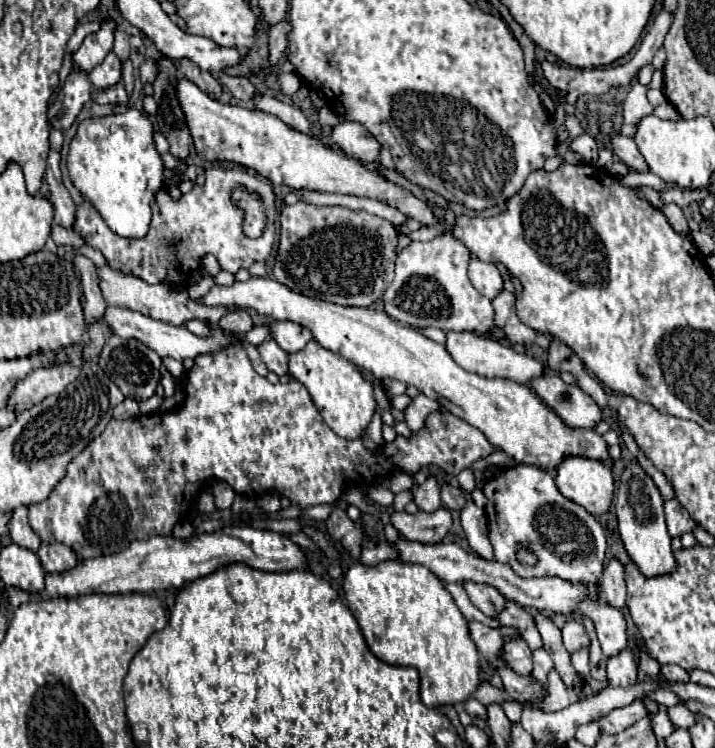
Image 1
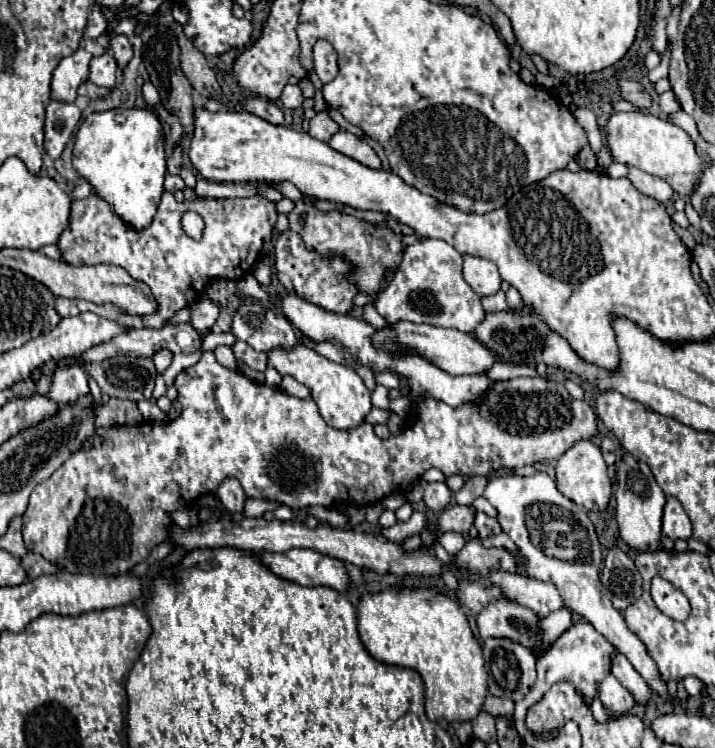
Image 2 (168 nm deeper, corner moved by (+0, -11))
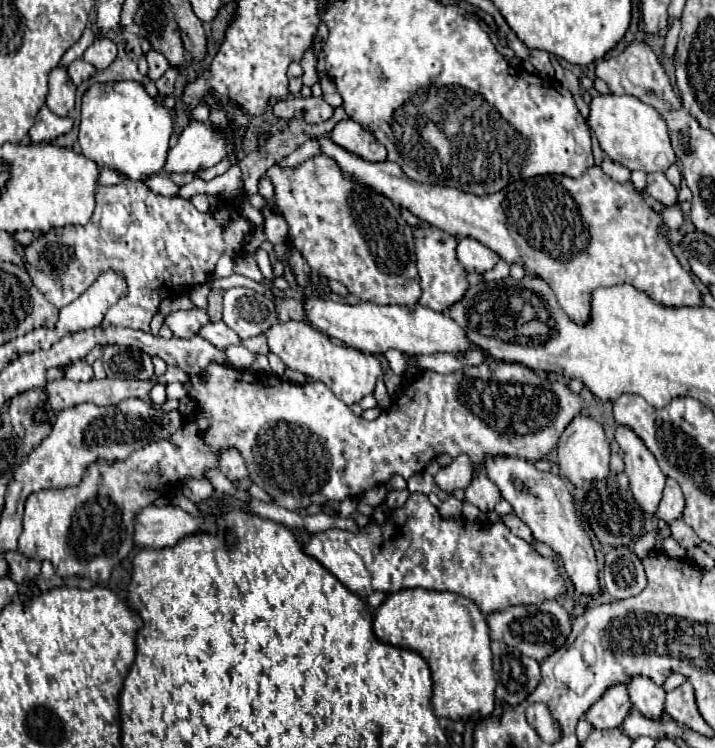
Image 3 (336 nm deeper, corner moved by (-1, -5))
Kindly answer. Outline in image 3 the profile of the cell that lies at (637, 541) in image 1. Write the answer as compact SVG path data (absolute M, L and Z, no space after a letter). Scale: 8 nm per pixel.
M617 427L615 441L621 447L619 455L625 461L625 475L629 477L631 495L635 497L639 509L653 517L663 497L665 475L661 473L655 457L631 429Z

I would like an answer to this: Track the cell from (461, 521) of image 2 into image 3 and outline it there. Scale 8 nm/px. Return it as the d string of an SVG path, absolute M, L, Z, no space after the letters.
M481 469L479 475L471 481L471 485L465 489L465 499L463 501L475 505L483 513L489 513L489 511L493 511L493 507L499 499L501 499L501 495L499 495L497 487L489 481L485 469Z

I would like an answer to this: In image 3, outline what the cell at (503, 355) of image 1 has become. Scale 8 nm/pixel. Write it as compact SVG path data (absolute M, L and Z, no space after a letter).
M313 295L305 303L305 311L307 311L307 321L311 325L317 325L319 331L323 331L329 337L337 337L349 347L355 347L363 353L367 351L371 355L383 355L389 349L397 349L403 355L441 355L441 353L459 355L467 353L471 347L467 335L455 321L451 321L451 317L435 313L433 309L427 309L419 303L413 309L405 305L379 307L375 303L345 305L345 303L335 303L327 297Z

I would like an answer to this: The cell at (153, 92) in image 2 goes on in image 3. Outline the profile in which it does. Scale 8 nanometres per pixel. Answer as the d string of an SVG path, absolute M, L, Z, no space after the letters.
M149 51L149 53L147 53L147 63L149 63L147 77L149 77L151 81L157 81L157 79L169 69L167 59L165 59L161 53L157 53L157 51Z

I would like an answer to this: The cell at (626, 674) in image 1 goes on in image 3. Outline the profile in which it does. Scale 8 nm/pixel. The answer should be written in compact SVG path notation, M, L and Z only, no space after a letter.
M619 683L619 685L611 685L607 693L603 693L603 697L595 705L591 705L585 717L595 729L611 729L621 725L631 711L633 705L627 693L627 685Z

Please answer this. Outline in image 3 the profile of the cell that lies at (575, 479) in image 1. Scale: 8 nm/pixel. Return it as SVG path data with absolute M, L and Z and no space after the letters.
M575 417L563 431L557 445L557 463L559 475L571 481L575 487L583 487L593 481L603 481L609 475L609 441L603 433L603 427L589 417Z

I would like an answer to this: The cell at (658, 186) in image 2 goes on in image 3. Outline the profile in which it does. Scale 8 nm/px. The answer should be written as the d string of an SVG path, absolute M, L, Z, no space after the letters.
M649 173L645 193L649 193L653 199L661 201L667 207L677 201L677 189L667 181L665 173Z

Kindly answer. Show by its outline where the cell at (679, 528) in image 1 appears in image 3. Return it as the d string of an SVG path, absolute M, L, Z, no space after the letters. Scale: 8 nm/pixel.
M667 479L663 499L657 509L657 517L663 519L665 523L671 523L671 521L683 517L683 509L685 509L685 497L683 497L679 485L673 479Z

